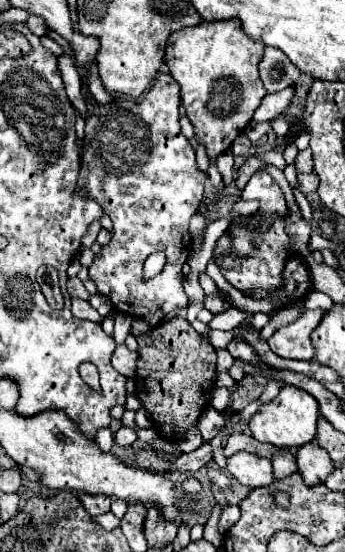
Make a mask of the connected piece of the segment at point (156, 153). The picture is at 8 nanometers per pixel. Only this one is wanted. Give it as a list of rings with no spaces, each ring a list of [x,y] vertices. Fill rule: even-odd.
[[[158,75],[150,91],[138,101],[118,97],[104,107],[88,97],[86,101],[90,109],[86,117],[84,155],[76,191],[94,199],[114,223],[112,239],[108,245],[102,247],[100,253],[94,255],[94,263],[88,267],[88,275],[96,283],[98,293],[108,297],[120,313],[140,317],[150,327],[156,327],[174,309],[188,307],[188,297],[182,287],[182,265],[190,255],[188,223],[190,217],[198,211],[208,177],[196,169],[196,155],[188,139],[180,135],[180,87],[170,75]],[[156,251],[162,251],[166,255],[166,267],[155,277],[144,279],[142,265],[146,257]]]

